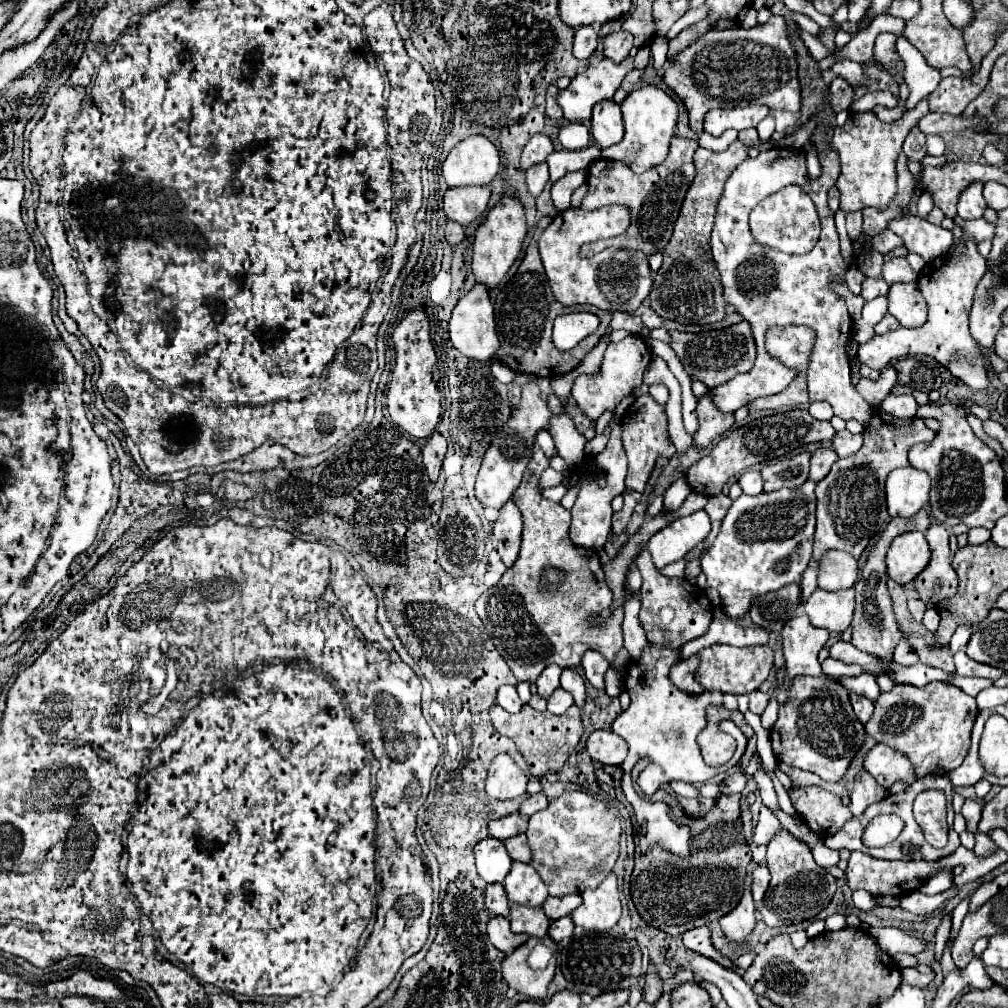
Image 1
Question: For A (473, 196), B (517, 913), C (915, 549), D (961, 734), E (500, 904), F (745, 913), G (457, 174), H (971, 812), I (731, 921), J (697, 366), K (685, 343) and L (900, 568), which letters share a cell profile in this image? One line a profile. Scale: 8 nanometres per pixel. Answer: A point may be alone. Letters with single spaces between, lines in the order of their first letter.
A
B
C L
D
E
F I
G
H
J K

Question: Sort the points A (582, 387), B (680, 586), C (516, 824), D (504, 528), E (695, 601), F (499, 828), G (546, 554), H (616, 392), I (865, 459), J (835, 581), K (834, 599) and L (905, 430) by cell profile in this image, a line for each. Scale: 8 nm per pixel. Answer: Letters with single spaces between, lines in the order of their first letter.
A H
B E
C F
D
G
I L
J
K

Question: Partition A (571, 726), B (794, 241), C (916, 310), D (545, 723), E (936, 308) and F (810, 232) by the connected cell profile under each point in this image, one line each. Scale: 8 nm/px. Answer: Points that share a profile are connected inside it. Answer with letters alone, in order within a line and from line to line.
A D
B F
C
E

